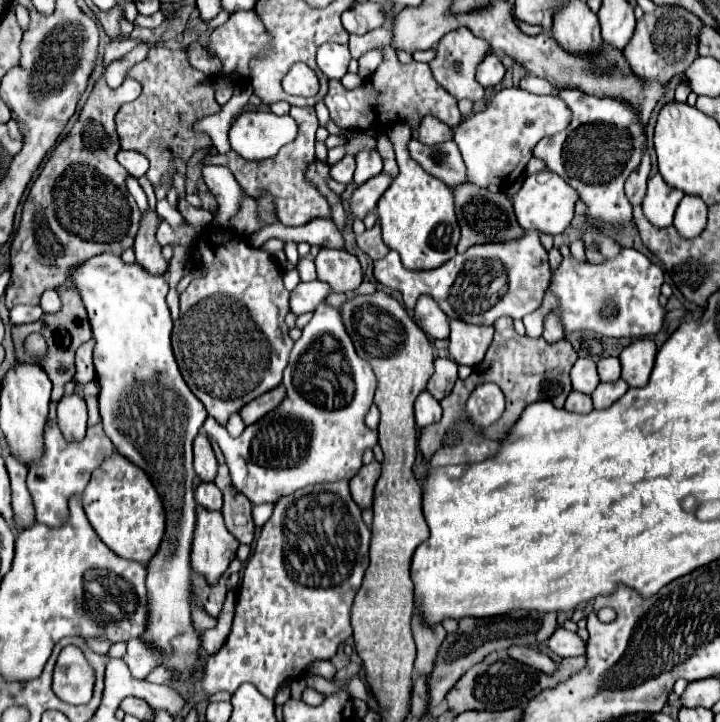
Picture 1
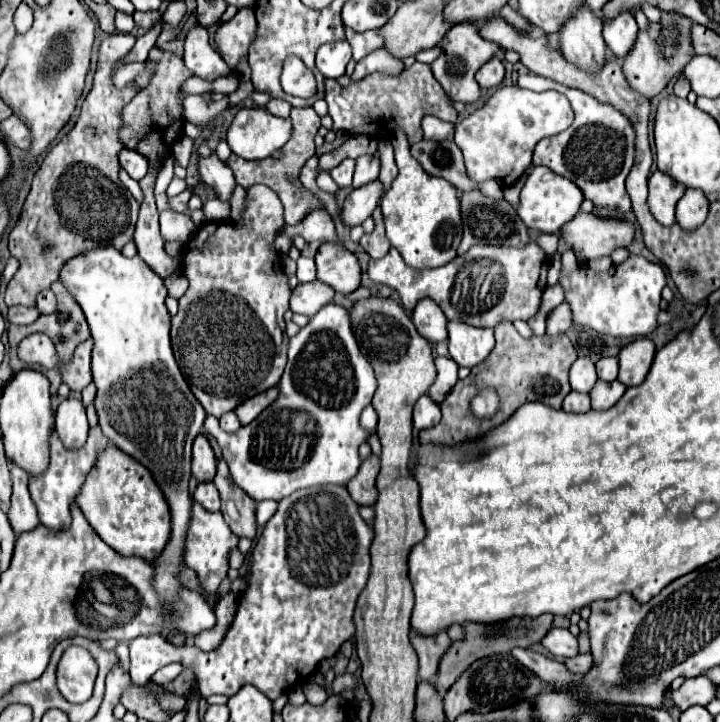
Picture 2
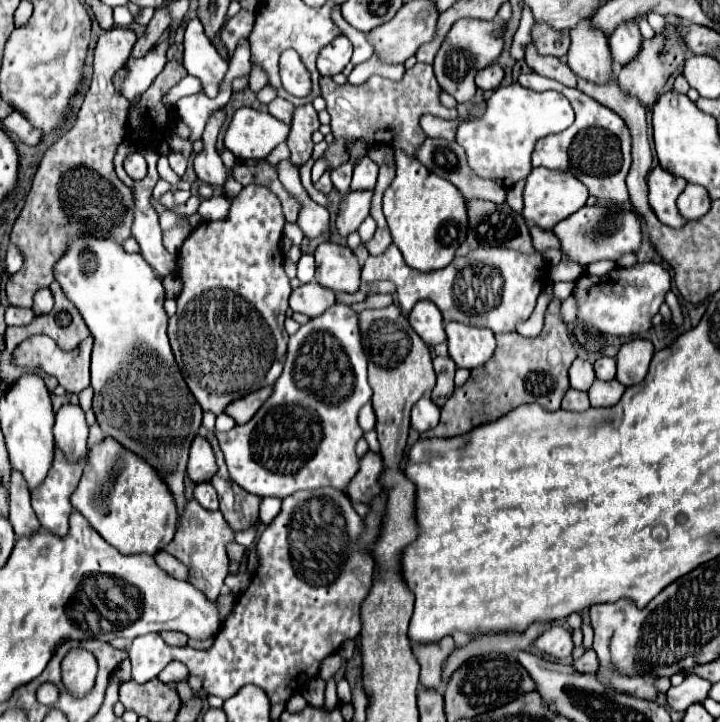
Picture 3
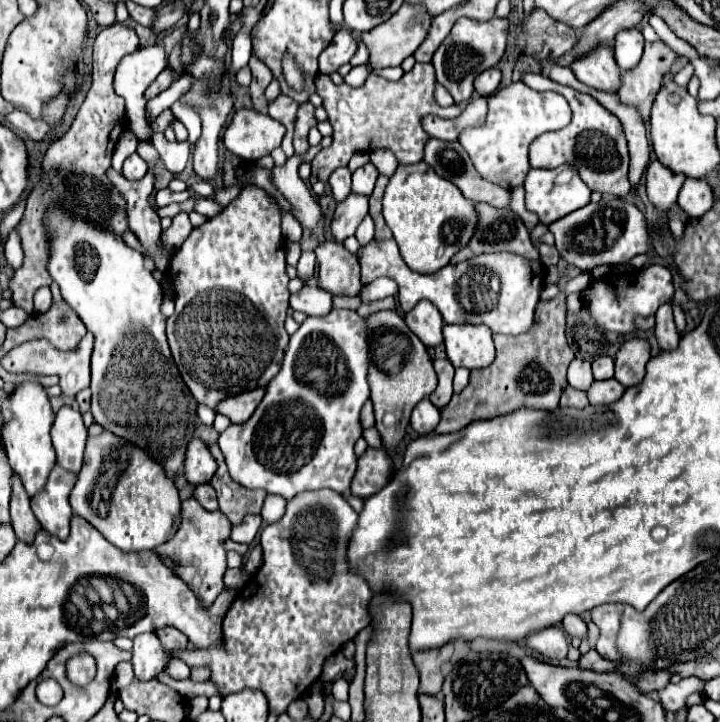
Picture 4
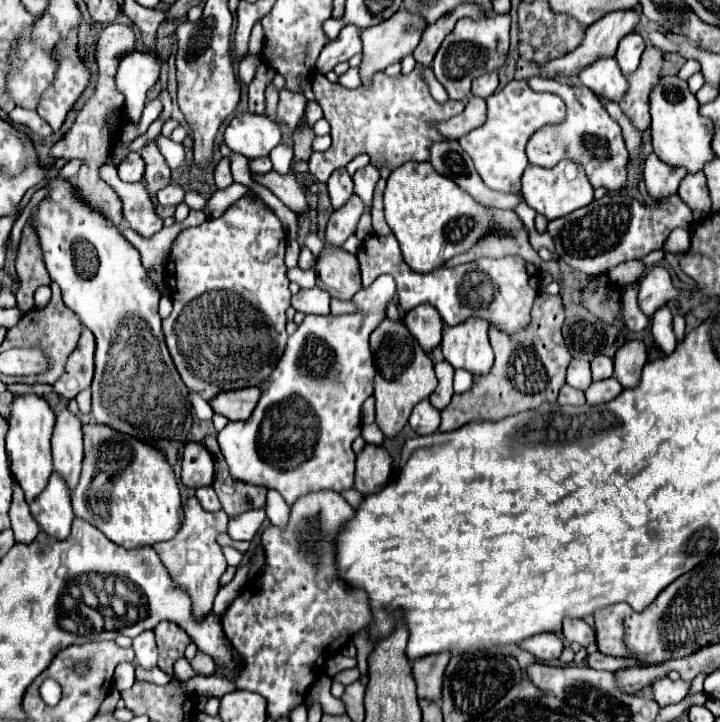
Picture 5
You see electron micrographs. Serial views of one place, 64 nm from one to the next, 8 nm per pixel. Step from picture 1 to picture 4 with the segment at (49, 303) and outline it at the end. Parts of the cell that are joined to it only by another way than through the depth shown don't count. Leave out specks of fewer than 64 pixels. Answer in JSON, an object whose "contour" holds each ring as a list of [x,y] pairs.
{"contour":[[[40,288],[36,294],[34,294],[34,312],[46,312],[52,304],[52,294],[50,294],[50,288]]]}

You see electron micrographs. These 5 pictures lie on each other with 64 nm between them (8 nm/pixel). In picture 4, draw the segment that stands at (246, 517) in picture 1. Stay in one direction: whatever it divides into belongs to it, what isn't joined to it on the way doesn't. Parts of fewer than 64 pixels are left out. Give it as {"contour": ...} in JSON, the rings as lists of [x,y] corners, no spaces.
{"contour":[[[212,446],[212,454],[218,462],[218,470],[216,470],[210,484],[218,494],[220,510],[228,516],[228,520],[232,524],[242,522],[242,518],[246,514],[260,514],[260,508],[264,504],[266,494],[260,490],[250,490],[250,488],[236,484],[226,470],[226,462],[224,462],[222,452],[216,446]]]}

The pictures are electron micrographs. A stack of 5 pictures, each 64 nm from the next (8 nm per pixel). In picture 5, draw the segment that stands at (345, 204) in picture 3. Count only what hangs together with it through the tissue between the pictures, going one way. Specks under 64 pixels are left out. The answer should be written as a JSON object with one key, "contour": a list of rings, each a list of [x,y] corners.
{"contour":[[[352,196],[352,200],[344,208],[336,210],[330,216],[328,226],[326,226],[326,238],[324,238],[326,242],[324,244],[340,248],[346,242],[346,238],[356,232],[356,224],[358,224],[362,212],[364,212],[362,200],[358,196]]]}

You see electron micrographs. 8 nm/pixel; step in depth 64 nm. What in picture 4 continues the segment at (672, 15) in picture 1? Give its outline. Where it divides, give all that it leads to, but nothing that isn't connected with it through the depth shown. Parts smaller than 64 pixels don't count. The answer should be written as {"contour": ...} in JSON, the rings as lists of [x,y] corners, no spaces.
{"contour":[[[646,42],[642,60],[636,68],[622,72],[622,88],[618,92],[620,102],[634,106],[644,124],[650,122],[650,108],[656,92],[662,86],[664,74],[670,70],[676,54],[664,42]]]}

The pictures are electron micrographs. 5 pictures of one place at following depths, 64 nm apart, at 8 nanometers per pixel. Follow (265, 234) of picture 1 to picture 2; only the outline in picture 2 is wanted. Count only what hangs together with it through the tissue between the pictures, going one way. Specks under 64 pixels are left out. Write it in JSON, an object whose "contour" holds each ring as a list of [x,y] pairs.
{"contour":[[[314,208],[304,220],[296,226],[284,226],[284,232],[294,238],[302,236],[306,242],[336,242],[336,228],[330,214],[322,208]]]}

